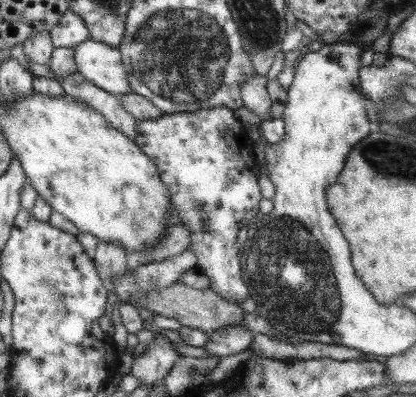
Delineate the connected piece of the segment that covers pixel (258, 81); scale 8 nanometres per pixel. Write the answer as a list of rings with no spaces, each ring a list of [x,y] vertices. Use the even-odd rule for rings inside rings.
[[[253,74],[249,75],[239,85],[241,87],[243,106],[252,111],[261,122],[271,119],[269,111],[271,111],[272,102],[266,93],[266,82],[266,75],[264,77]]]

